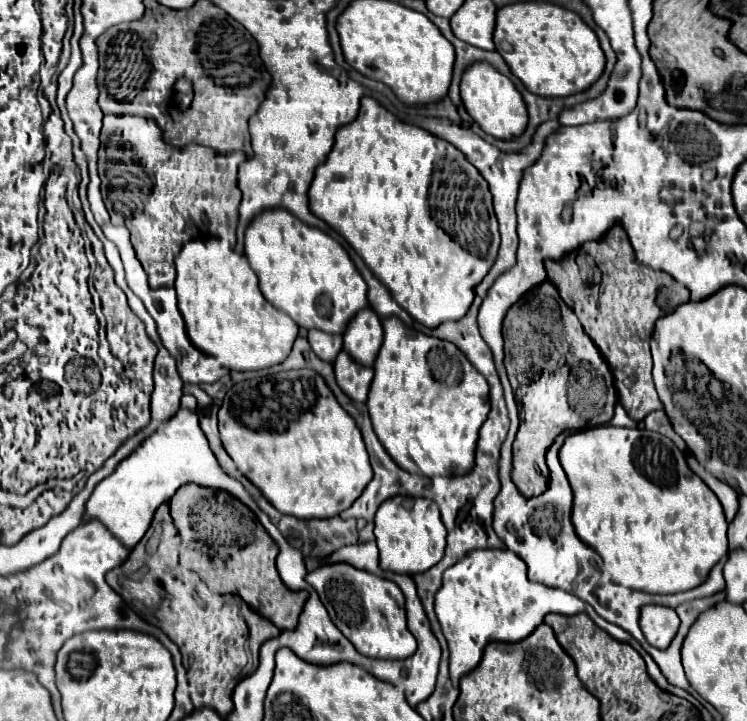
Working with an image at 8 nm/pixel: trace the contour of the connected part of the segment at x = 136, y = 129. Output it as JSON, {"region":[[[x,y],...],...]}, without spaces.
{"region":[[[104,115],[98,157],[102,197],[110,219],[130,231],[138,261],[152,289],[174,285],[174,257],[184,239],[218,237],[236,245],[238,207],[242,201],[236,175],[238,165],[246,159],[242,151],[218,153],[196,143],[174,147],[162,139],[162,129],[152,119]]]}

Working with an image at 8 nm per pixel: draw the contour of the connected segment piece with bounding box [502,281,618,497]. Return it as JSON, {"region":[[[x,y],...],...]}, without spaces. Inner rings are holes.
{"region":[[[544,281],[542,285],[530,289],[516,301],[504,319],[504,365],[508,373],[516,373],[516,379],[522,389],[522,411],[524,417],[520,419],[520,429],[514,441],[514,463],[512,463],[512,481],[524,497],[536,497],[546,491],[548,485],[548,467],[546,467],[546,451],[554,443],[554,439],[566,429],[584,429],[594,425],[606,425],[614,417],[614,407],[618,403],[618,391],[614,385],[612,371],[592,343],[592,339],[584,333],[578,317],[566,303],[560,299],[558,289]]]}

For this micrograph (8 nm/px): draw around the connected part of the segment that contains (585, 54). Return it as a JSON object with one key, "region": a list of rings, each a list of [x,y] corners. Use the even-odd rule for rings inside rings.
{"region":[[[518,1],[500,7],[494,27],[496,51],[504,57],[510,71],[526,85],[528,91],[540,97],[566,97],[590,87],[604,71],[604,53],[600,49],[596,33],[582,21],[582,17],[570,9],[558,7],[548,1]]]}

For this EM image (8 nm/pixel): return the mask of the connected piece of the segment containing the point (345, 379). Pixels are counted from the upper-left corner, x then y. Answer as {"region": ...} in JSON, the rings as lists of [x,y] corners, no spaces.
{"region":[[[340,351],[336,361],[334,361],[334,371],[336,371],[338,385],[342,387],[344,393],[348,393],[350,399],[366,401],[368,383],[374,377],[374,369],[372,367],[356,365],[356,361],[352,361],[352,357],[348,357],[348,353]]]}

